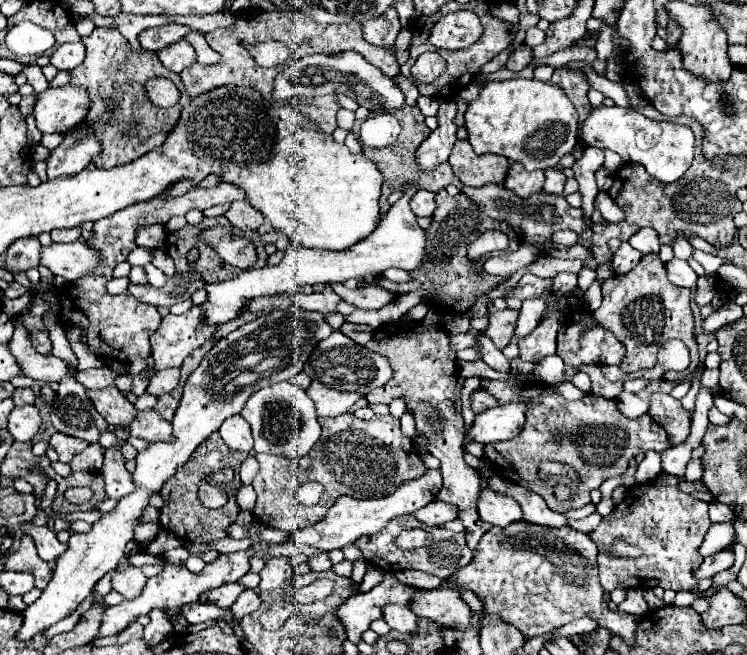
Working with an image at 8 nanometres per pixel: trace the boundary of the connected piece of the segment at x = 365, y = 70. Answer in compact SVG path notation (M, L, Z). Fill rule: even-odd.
M340 52L340 54L312 54L306 58L296 60L284 72L276 76L274 84L274 98L276 100L290 100L294 96L324 96L324 94L346 94L358 102L358 106L368 108L370 112L378 110L394 110L406 104L406 98L398 84L384 76L376 66L368 64L356 52Z

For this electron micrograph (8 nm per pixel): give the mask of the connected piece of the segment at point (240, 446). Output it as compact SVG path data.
M238 414L228 418L220 426L218 434L230 450L240 450L240 452L252 450L252 432L248 430L248 422L244 422L244 418L240 418Z

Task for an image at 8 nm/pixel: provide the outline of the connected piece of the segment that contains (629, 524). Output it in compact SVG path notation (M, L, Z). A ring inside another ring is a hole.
M666 472L657 476L656 482L642 486L634 486L627 491L626 498L606 516L600 526L590 534L590 538L598 546L598 568L600 568L600 584L604 592L612 592L614 588L670 588L674 592L692 590L696 586L696 578L692 578L692 570L700 566L702 556L698 554L698 546L704 540L704 534L710 528L708 504L690 498L680 492L678 480ZM660 526L660 544L646 544L646 530ZM616 540L624 540L632 546L642 548L642 556L638 558L620 558L612 556L610 546Z

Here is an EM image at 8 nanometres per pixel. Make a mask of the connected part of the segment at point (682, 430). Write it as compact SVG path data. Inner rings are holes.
M654 392L650 396L648 416L666 430L670 446L678 446L678 444L686 442L686 438L690 434L690 418L692 416L682 408L680 400L672 398L670 394Z

